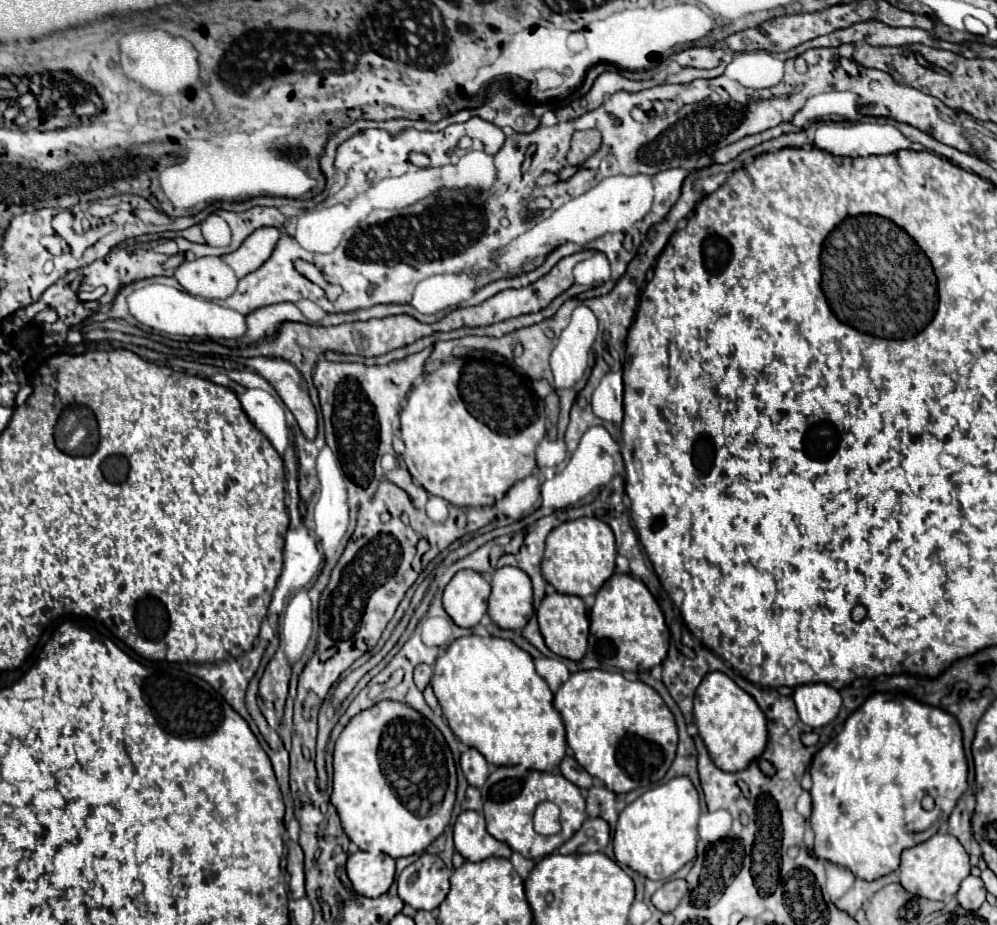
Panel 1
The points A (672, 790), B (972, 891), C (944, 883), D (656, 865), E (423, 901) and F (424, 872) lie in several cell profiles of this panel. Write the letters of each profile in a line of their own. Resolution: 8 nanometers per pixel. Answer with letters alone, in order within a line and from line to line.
A D
B
C
E F

